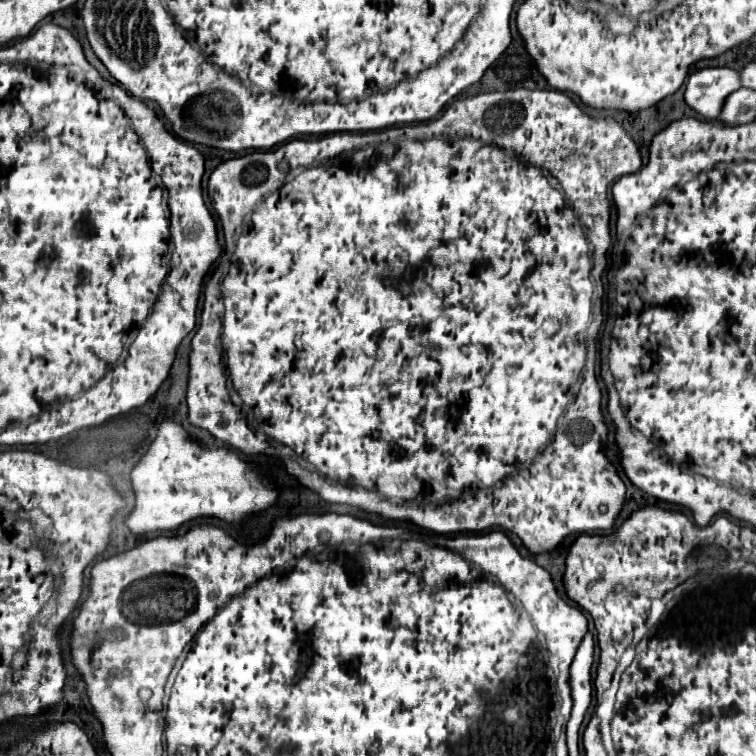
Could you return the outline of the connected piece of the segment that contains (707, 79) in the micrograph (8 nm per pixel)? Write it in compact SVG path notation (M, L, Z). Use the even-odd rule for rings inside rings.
M726 66L704 68L688 78L684 100L706 120L714 120L720 116L724 100L730 92L738 90L740 86L740 74L736 70Z

